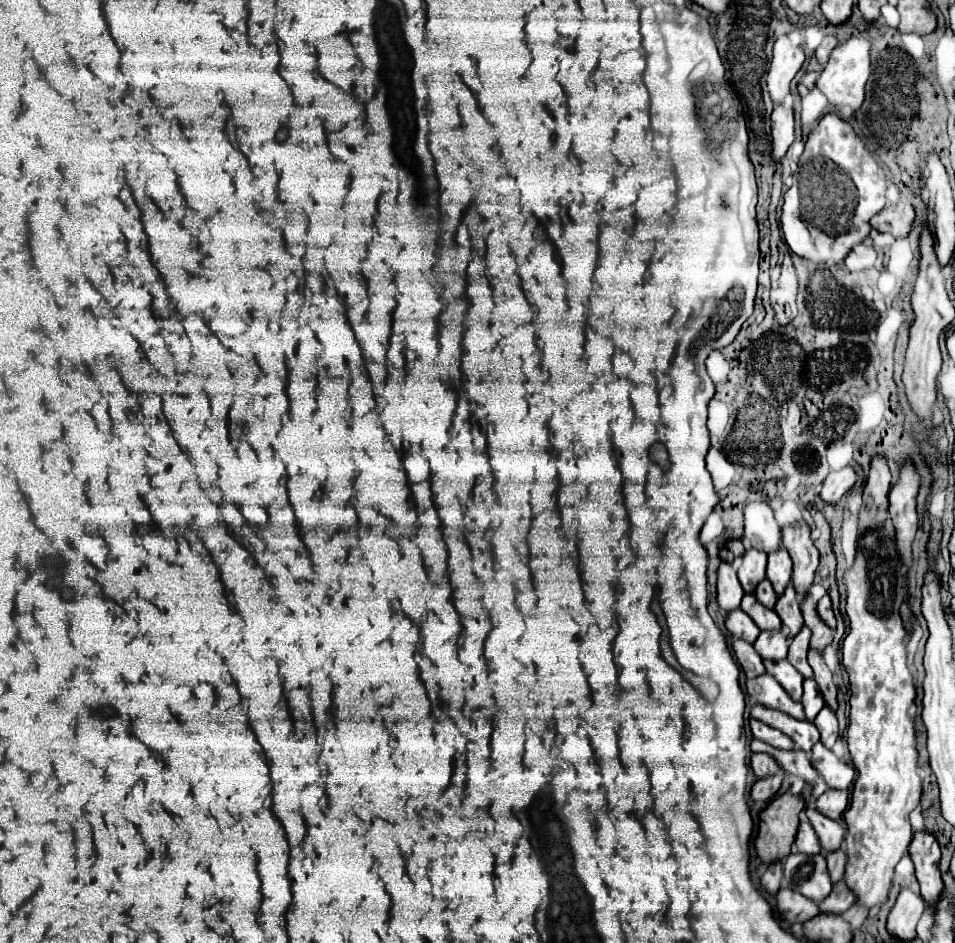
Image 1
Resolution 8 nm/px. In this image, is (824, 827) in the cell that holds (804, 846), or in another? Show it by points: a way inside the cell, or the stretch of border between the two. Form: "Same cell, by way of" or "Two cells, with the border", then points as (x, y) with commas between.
Two cells, with the border (804, 812), (809, 818), (813, 829), (815, 829), (817, 837), (819, 837), (823, 852)

